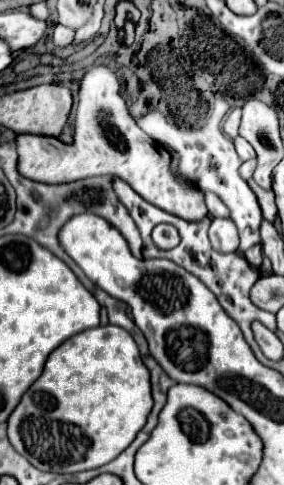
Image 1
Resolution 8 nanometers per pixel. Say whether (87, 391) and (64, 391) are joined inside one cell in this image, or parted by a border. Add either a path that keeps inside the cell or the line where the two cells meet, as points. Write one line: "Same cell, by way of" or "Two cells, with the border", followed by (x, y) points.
Same cell, by way of (62, 399)

